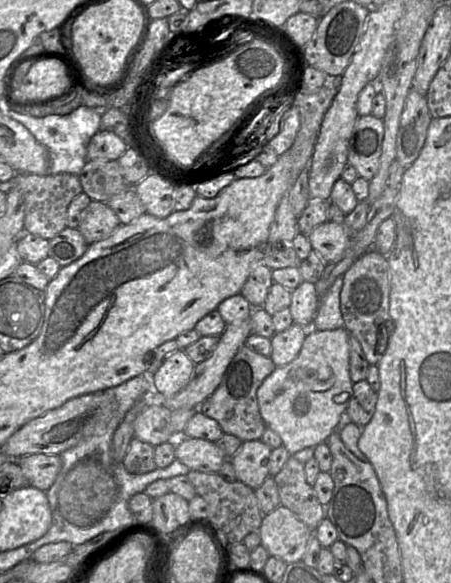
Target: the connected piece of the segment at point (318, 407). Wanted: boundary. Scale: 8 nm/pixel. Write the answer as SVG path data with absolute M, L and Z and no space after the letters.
M344 327L323 331L308 329L298 356L290 363L276 367L257 390L259 410L266 427L281 437L290 455L327 442L331 433L346 420L345 410L352 397L354 383L349 373L348 337L349 333Z

